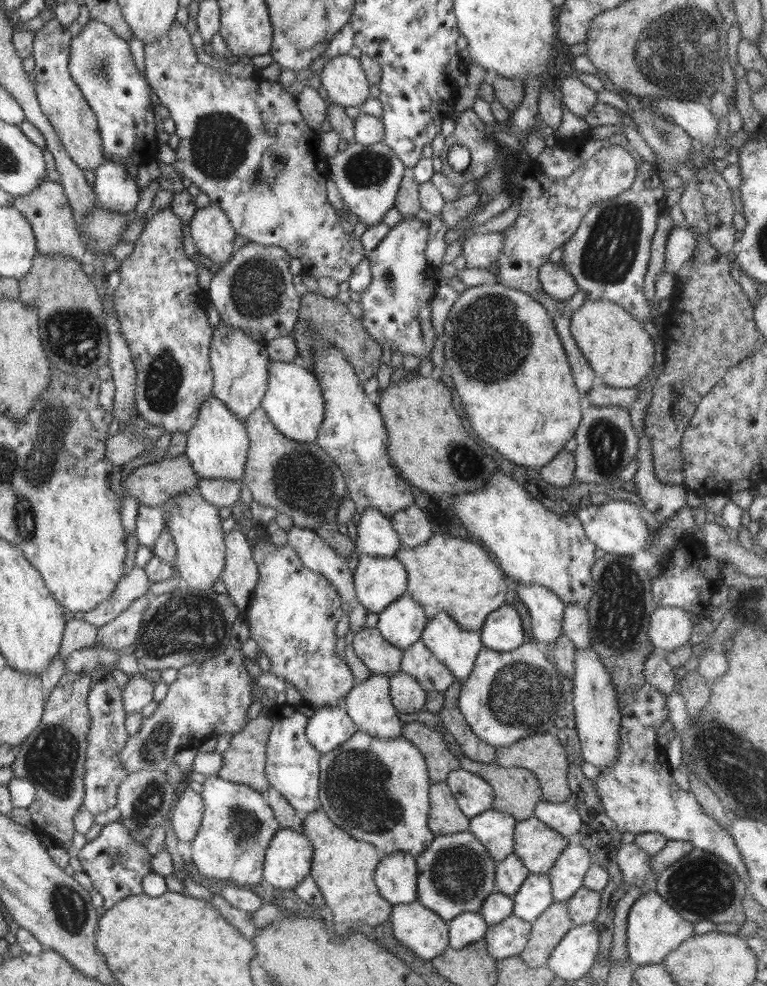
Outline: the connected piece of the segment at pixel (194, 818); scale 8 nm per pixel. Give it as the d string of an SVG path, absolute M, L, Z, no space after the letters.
M183 785L178 790L176 806L170 818L172 828L178 840L192 842L200 828L204 814L204 801L201 794L196 793L189 785Z

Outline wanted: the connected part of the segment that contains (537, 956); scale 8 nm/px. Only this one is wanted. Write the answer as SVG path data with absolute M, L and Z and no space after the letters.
M554 901L531 922L528 942L519 956L532 968L546 965L554 948L574 925L567 901Z

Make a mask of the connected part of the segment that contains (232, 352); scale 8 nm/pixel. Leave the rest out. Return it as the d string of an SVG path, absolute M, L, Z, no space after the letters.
M222 327L220 332L214 332L210 341L209 361L213 372L213 394L219 398L242 422L246 422L248 415L261 406L262 399L268 387L269 356L267 347L254 342L243 330Z

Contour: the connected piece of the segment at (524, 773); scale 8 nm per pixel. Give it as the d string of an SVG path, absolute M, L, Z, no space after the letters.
M466 756L457 757L460 768L468 772L481 776L495 792L492 808L510 813L516 820L523 821L524 819L534 816L536 805L543 800L543 794L539 785L539 780L535 777L532 771L513 767L501 767L495 763L486 764L469 759Z

